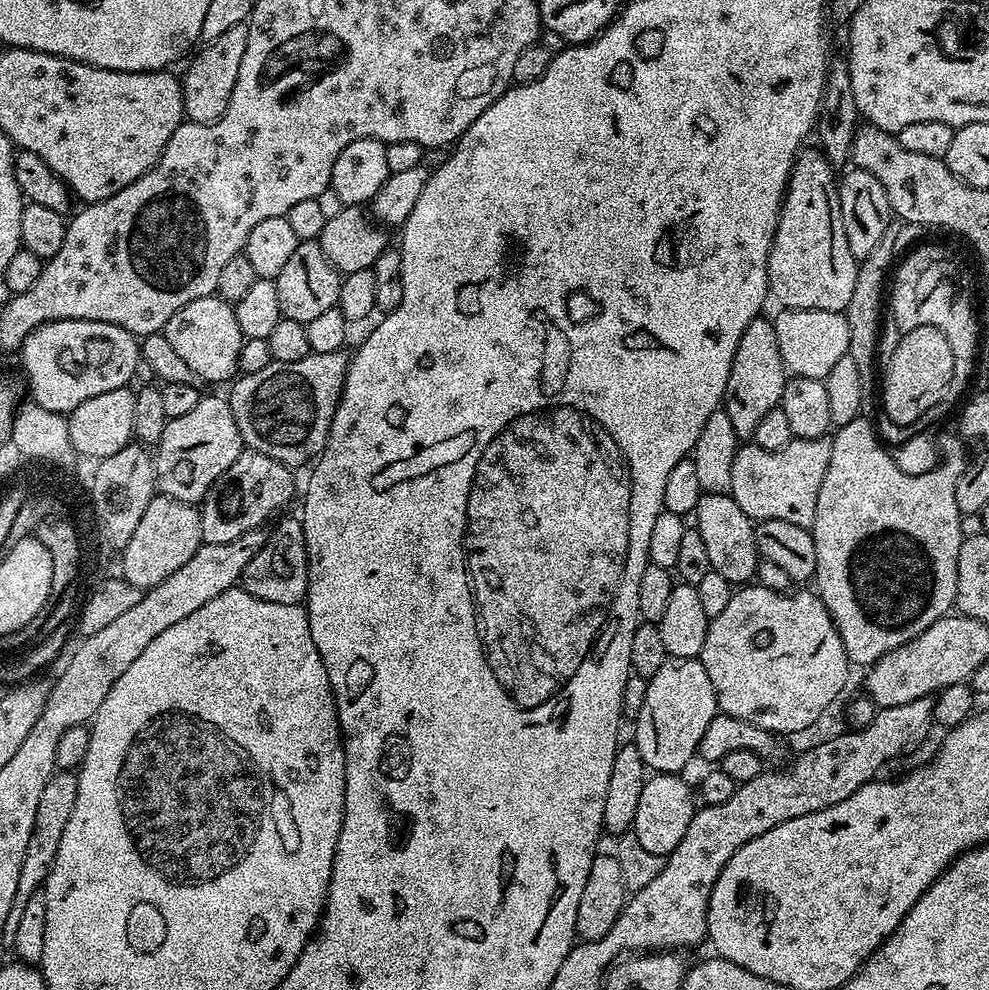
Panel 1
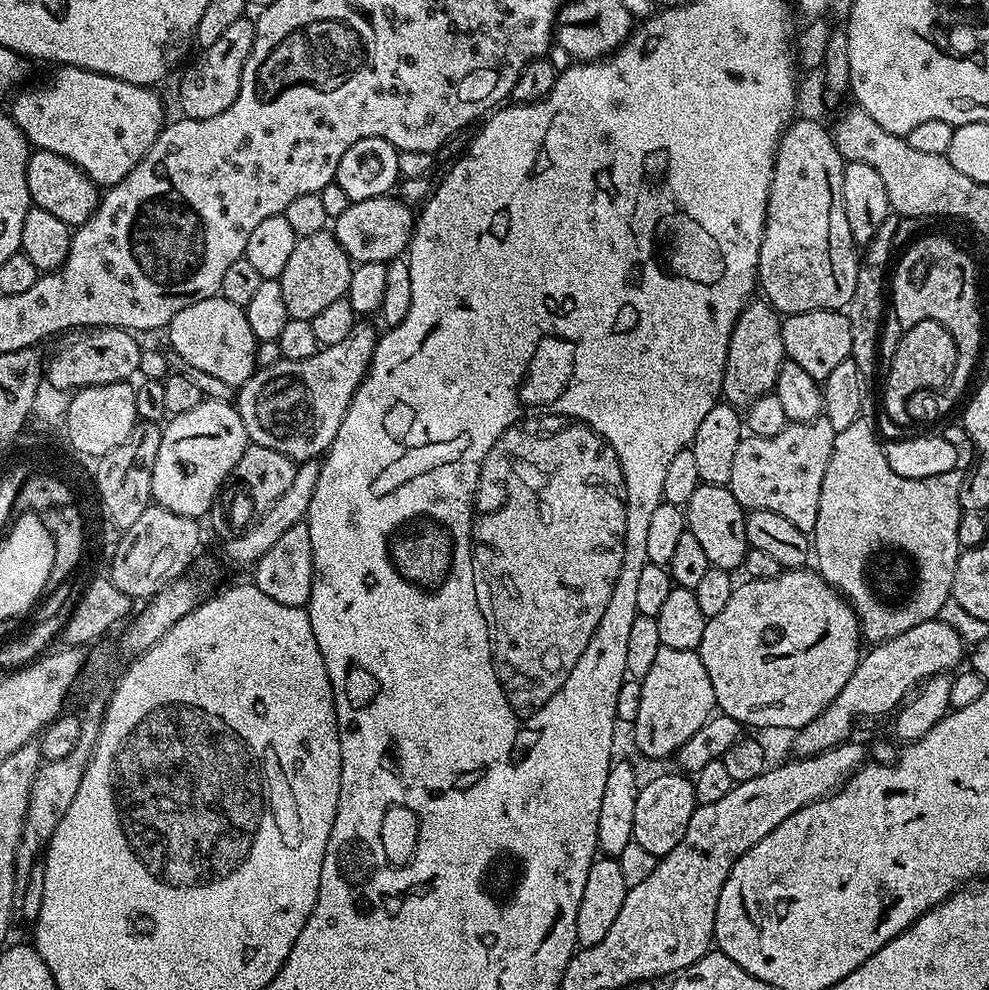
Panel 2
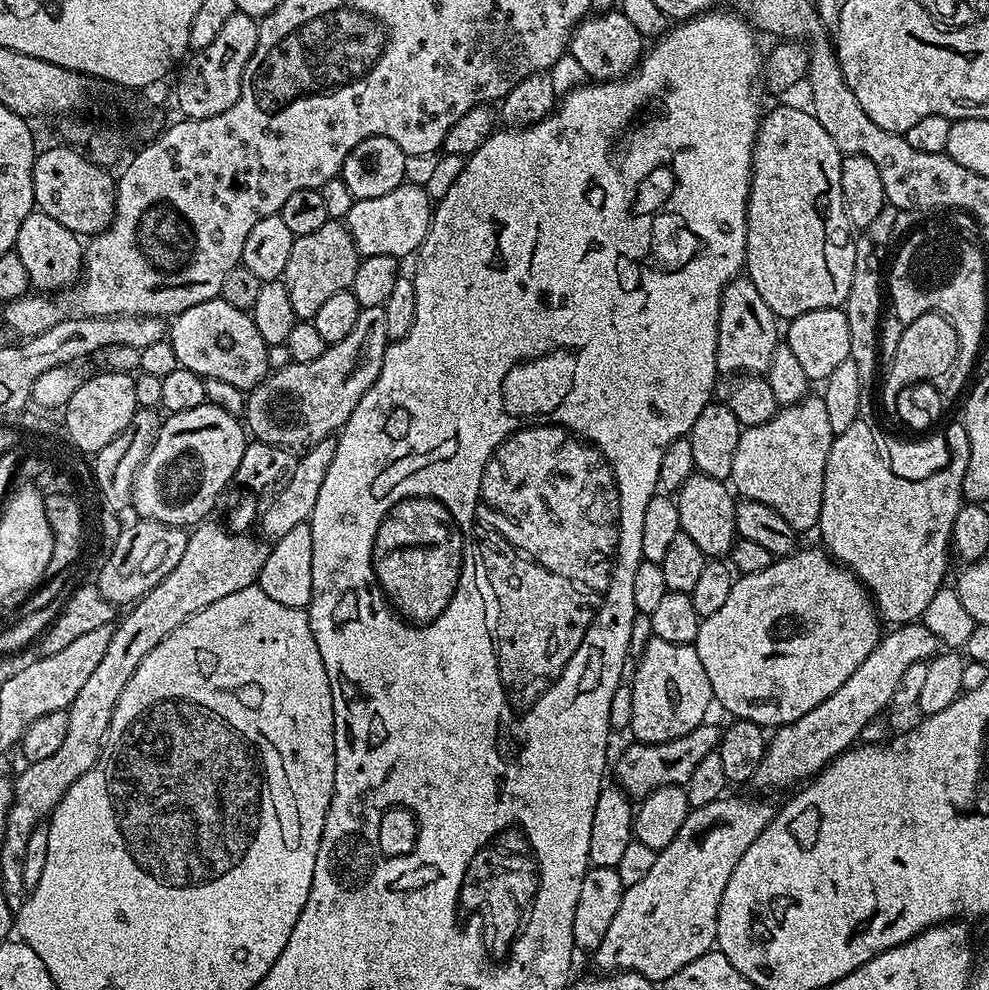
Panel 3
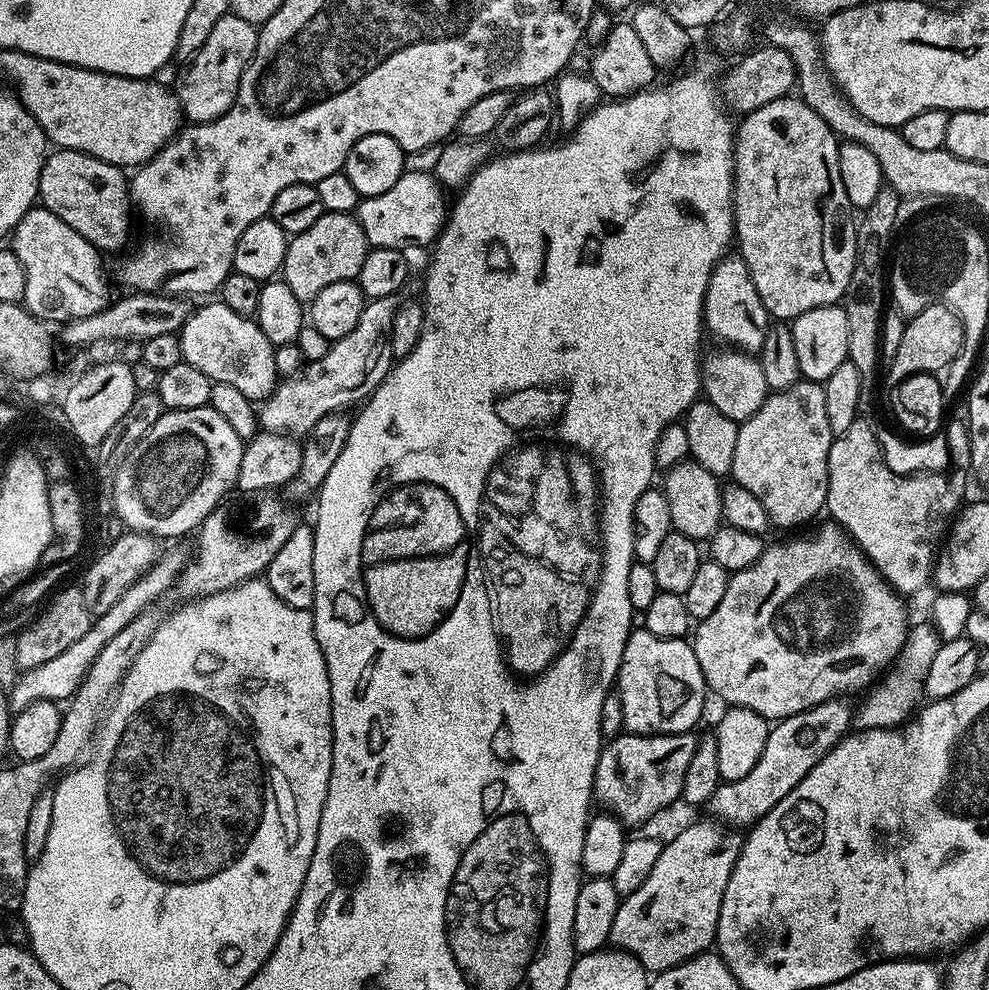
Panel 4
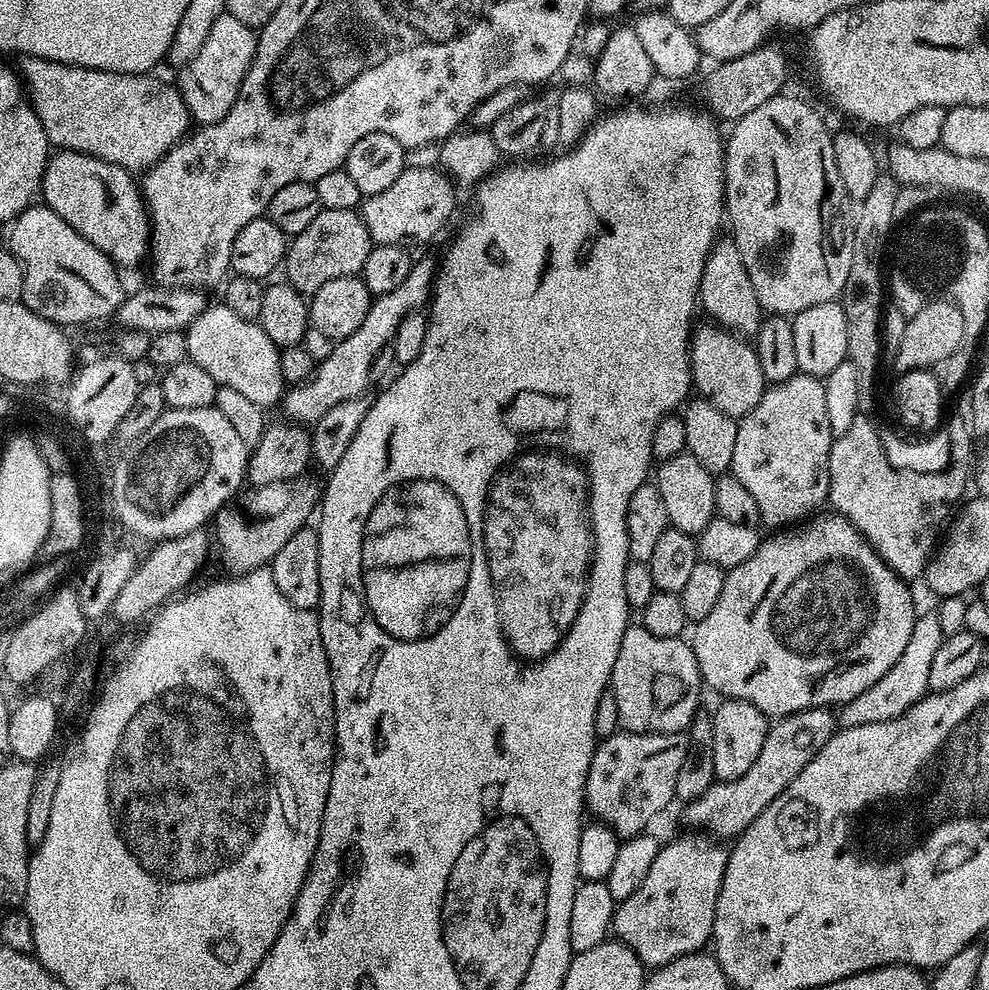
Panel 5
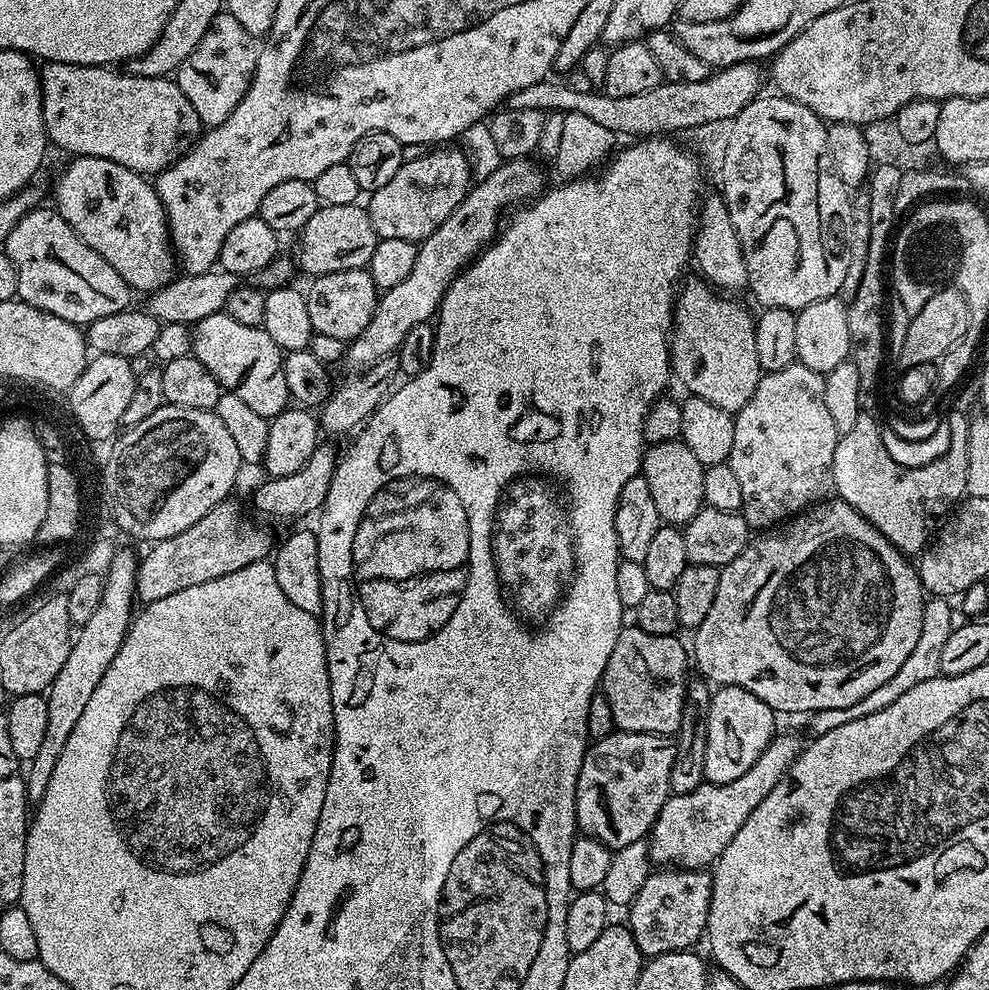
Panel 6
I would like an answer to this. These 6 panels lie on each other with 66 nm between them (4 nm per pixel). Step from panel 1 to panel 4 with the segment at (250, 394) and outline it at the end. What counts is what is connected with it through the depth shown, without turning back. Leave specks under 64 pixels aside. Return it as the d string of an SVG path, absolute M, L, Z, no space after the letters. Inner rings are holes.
M393 297L368 300L362 310L362 318L358 318L358 326L350 330L341 340L329 343L326 358L305 363L295 374L281 379L274 391L262 401L258 408L258 424L265 432L273 432L279 436L303 438L308 435L318 422L333 413L343 413L351 404L359 405L372 395L372 391L384 381L386 374L391 372L394 357L388 347L388 331L392 328L394 311Z

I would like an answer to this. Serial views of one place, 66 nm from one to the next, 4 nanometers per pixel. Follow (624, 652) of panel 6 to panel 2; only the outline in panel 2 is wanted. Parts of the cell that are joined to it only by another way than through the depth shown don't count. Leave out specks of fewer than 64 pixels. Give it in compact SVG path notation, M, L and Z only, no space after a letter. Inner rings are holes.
M663 646L657 649L640 680L642 702L638 702L638 718L634 725L637 750L652 760L660 760L663 756L675 757L676 751L686 742L686 738L690 738L690 734L694 734L698 726L705 724L716 708L714 686L710 686L710 674L706 674L706 666L702 666L699 651L674 650Z

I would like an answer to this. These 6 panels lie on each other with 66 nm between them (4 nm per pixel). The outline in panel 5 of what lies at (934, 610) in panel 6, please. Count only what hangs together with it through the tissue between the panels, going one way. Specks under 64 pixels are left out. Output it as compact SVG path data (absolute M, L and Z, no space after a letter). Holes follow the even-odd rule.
M928 612L917 615L914 622L914 630L910 630L910 642L906 642L906 650L902 650L902 658L894 662L890 670L870 690L858 694L858 698L843 705L838 712L838 724L840 728L853 728L854 726L870 726L874 722L890 722L898 718L910 706L914 706L924 696L929 695L930 666L934 663L934 654L942 646L946 639L946 631L940 625L940 620L934 613Z

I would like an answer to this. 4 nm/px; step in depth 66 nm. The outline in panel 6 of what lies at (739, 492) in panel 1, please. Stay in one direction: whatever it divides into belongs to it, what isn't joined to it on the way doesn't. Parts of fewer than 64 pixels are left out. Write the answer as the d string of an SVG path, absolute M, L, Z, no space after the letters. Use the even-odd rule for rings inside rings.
M799 362L786 370L765 372L760 377L750 402L734 416L734 446L726 463L738 477L744 507L742 515L752 530L771 530L807 512L809 508L833 495L832 471L838 433L826 407L825 373L810 370Z

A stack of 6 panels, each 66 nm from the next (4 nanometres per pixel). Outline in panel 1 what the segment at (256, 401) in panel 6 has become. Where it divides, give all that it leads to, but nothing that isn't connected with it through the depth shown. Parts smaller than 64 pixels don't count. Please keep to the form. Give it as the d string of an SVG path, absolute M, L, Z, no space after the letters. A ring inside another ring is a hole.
M203 296L178 310L170 322L166 322L164 336L170 338L170 346L204 381L231 381L240 367L240 351L246 337L238 326L235 307L219 296Z

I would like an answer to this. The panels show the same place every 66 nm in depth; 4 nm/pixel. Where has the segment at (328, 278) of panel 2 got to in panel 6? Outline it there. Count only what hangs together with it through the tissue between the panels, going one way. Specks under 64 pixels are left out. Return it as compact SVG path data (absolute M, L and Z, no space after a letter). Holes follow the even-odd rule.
M357 202L355 204L347 204L346 206L330 206L329 204L323 205L316 211L314 218L310 218L310 222L306 222L306 226L300 229L298 233L298 239L300 239L300 260L298 256L298 268L308 275L308 278L315 278L318 276L325 276L326 274L334 274L338 270L354 270L355 268L367 269L372 263L372 255L376 249L377 235L374 230L374 222L370 222L370 214L367 207L363 203Z

